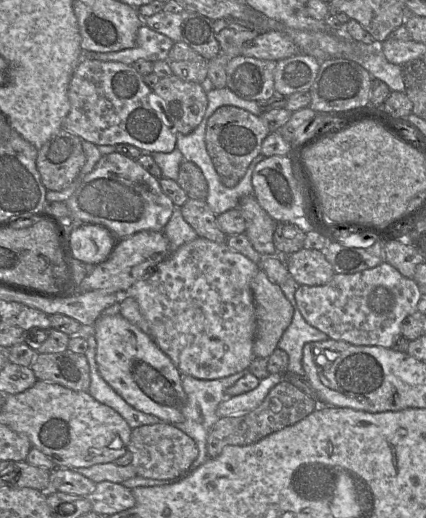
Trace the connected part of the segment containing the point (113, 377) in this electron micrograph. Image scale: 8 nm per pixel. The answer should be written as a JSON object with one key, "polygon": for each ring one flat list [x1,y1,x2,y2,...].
{"polygon":[[121,314,101,316,94,324,96,363,101,377,133,408,152,414,162,422,183,422,182,409,187,395,182,387,183,374,158,347,152,337]]}

